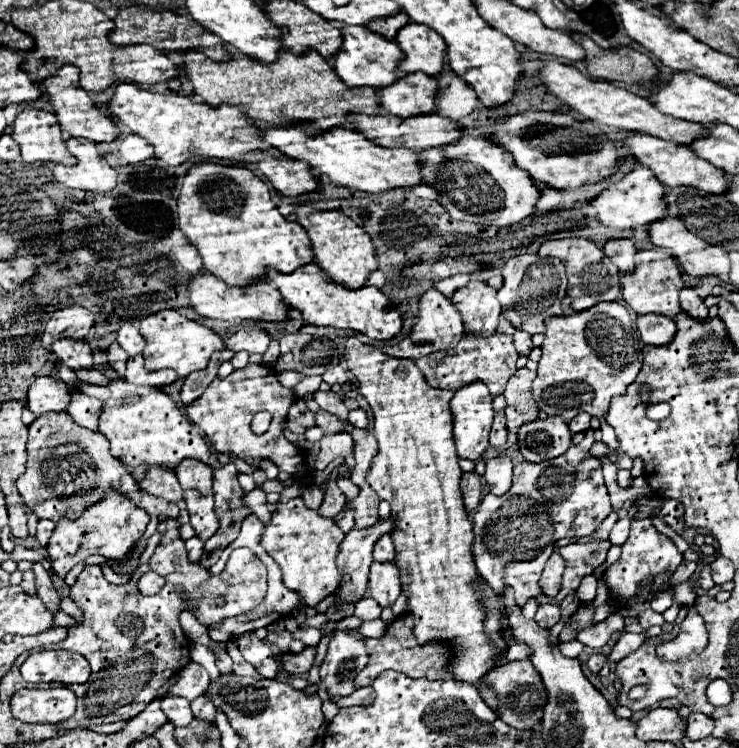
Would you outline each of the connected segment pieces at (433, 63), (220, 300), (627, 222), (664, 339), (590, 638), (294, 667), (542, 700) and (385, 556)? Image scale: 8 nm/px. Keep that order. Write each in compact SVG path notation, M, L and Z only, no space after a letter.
M412 22L406 24L394 40L406 54L406 58L400 62L402 72L406 74L424 72L430 76L442 72L446 46L444 38L440 38L432 28Z
M204 272L192 278L188 284L192 308L204 318L222 318L222 320L252 320L252 322L284 322L288 320L288 304L282 302L280 292L272 282L256 282L246 288L232 288L220 278Z
M638 166L632 172L628 172L622 180L616 182L616 190L610 194L602 194L596 200L592 200L590 206L596 208L598 212L598 220L604 226L610 228L620 228L620 230L634 230L638 226L648 226L652 222L658 222L662 218L666 218L666 186L656 180L656 176L652 174L652 170L648 170L646 166Z
M658 314L638 316L636 326L640 330L644 344L650 344L650 346L664 346L664 344L672 342L672 338L676 334L676 322L672 318L658 316Z
M613 613L595 626L582 629L576 639L591 648L601 648L608 643L615 631L622 631L624 627L624 618Z
M304 648L300 654L290 654L284 658L284 670L290 674L306 674L312 668L316 648Z
M516 660L498 666L488 674L488 682L498 694L500 720L504 720L508 726L514 726L516 730L532 730L540 722L548 694L544 690L544 684L540 682L540 674L536 674L536 668L530 660Z
M384 534L374 546L374 560L376 562L392 562L394 560L394 544L390 534Z

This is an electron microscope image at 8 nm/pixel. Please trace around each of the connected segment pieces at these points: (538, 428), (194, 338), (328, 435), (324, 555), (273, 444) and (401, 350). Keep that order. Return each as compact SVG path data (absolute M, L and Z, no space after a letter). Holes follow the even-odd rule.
M560 416L534 420L518 430L520 452L528 462L544 462L564 454L570 448L570 428Z
M162 310L156 312L144 320L138 322L140 334L146 340L144 348L144 360L146 360L146 370L162 370L162 368L172 368L180 378L186 378L190 372L204 370L208 366L208 360L212 352L224 350L224 340L212 332L210 328L188 320L186 316L178 314L176 310Z
M324 432L322 440L320 440L320 456L316 458L316 470L324 470L330 460L334 460L336 456L346 456L346 466L350 470L354 470L354 456L352 456L352 450L354 450L354 440L350 434L346 432Z
M292 498L286 504L278 504L278 512L272 514L270 526L262 538L262 546L282 568L284 584L298 592L306 606L316 606L326 596L334 594L340 584L340 570L336 566L338 546L344 540L344 532L334 520L322 518L316 510L304 506L302 498Z
M248 364L242 370L234 370L224 380L216 378L196 402L186 406L186 416L204 430L206 438L212 438L212 448L216 452L230 452L242 460L246 458L272 460L280 470L294 474L294 470L305 463L306 453L303 451L302 456L302 450L290 444L282 434L282 424L286 420L286 412L292 402L294 402L292 390L284 388L276 380L276 374L252 376L252 364ZM260 410L270 412L274 418L270 428L262 436L256 436L250 430L250 422L254 414Z
M408 336L408 338L400 340L394 346L384 346L382 352L388 354L388 356L392 356L392 358L410 358L410 360L416 360L416 358L422 358L422 356L430 354L432 352L432 346L428 346L428 344L426 346L416 346L414 344L412 346L412 340Z

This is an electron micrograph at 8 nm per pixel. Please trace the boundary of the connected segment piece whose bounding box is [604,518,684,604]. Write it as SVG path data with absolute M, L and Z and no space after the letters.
M650 518L632 520L630 538L622 546L622 556L612 566L608 566L608 570L604 572L604 582L608 584L612 598L616 602L624 604L628 598L632 598L638 592L638 588L640 588L640 584L642 584L642 580L646 576L658 576L658 574L662 574L666 570L674 572L680 566L682 560L684 560L684 556L678 552L674 542L668 536L660 534L654 528Z

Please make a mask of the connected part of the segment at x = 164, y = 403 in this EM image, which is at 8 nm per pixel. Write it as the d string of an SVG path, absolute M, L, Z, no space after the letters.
M112 380L108 384L112 398L104 404L100 416L100 432L110 440L112 456L130 468L138 468L140 464L160 466L174 470L184 458L194 458L210 468L219 467L212 450L198 426L194 426L174 404L174 400L156 388L140 388L140 394L126 380Z

